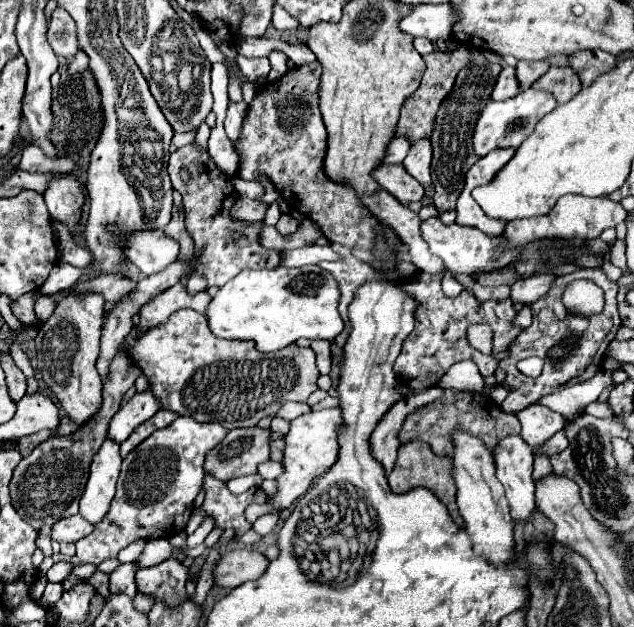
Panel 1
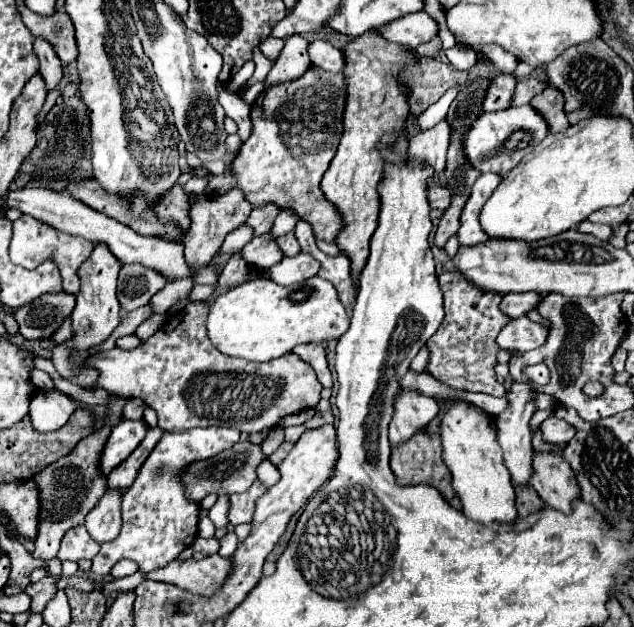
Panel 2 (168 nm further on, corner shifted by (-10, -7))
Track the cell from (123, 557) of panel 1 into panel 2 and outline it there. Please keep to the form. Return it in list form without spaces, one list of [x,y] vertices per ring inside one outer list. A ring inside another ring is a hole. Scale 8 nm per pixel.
[[[119,561],[115,567],[113,567],[113,573],[111,577],[125,577],[125,575],[131,575],[135,573],[139,567],[135,561]]]

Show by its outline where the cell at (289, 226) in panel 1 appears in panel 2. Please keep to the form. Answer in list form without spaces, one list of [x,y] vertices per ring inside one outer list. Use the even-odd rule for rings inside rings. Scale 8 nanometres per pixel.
[[[293,231],[287,233],[287,235],[283,235],[283,237],[279,237],[277,239],[277,245],[283,249],[285,255],[297,255],[301,251],[299,249],[299,241],[297,241],[297,237],[295,237]]]

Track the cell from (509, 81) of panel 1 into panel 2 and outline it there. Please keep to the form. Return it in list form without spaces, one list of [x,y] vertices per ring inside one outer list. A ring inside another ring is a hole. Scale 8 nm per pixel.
[[[499,75],[493,79],[489,93],[485,97],[485,111],[501,111],[511,107],[511,99],[515,93],[515,77],[513,75]]]

